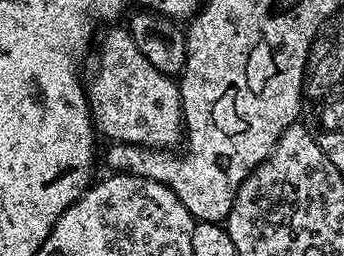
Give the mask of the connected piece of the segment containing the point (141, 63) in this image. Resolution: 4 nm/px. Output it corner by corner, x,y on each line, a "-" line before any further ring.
124,26
113,27
102,37
97,68
87,79
87,94
96,130
109,141
134,143
138,149
173,149
176,143
178,146
182,142
185,118
178,80
159,73
159,69
143,57

